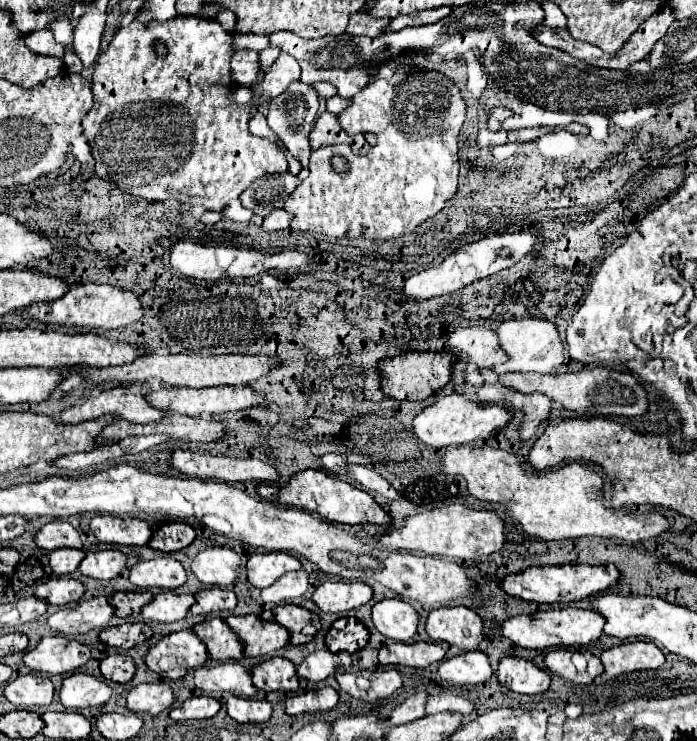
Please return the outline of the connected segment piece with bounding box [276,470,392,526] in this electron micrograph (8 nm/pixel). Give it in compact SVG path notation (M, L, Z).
M304 470L304 472L298 472L296 476L292 476L292 480L278 492L276 502L320 514L322 518L326 518L330 522L340 522L340 524L350 524L350 526L354 526L354 524L390 524L392 522L390 514L384 512L384 508L370 494L362 492L360 488L356 488L348 482L330 478L322 470Z

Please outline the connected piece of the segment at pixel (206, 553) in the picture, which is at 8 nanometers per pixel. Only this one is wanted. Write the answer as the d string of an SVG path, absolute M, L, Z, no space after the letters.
M206 548L192 560L190 570L206 586L228 588L240 574L240 556L228 548Z

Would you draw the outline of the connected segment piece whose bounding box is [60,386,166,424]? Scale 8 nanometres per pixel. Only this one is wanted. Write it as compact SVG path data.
M118 386L104 390L98 396L90 396L86 402L72 406L60 414L64 424L80 424L84 420L96 420L104 414L118 414L120 420L128 422L158 422L166 416L164 410L154 410L146 402L144 394L132 394L130 388Z

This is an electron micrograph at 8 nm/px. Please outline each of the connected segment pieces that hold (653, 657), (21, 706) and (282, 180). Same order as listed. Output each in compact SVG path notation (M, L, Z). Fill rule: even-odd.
M636 640L604 650L600 660L604 664L604 672L600 674L600 680L606 682L636 670L656 670L664 664L665 655L654 642Z
M28 674L8 682L4 688L4 696L18 710L28 710L32 706L48 706L54 698L54 686L44 676Z
M289 171L283 174L273 174L258 178L252 182L244 194L240 194L242 206L252 210L258 216L268 216L272 210L284 208L286 198L294 192L294 188L300 184L298 176Z

